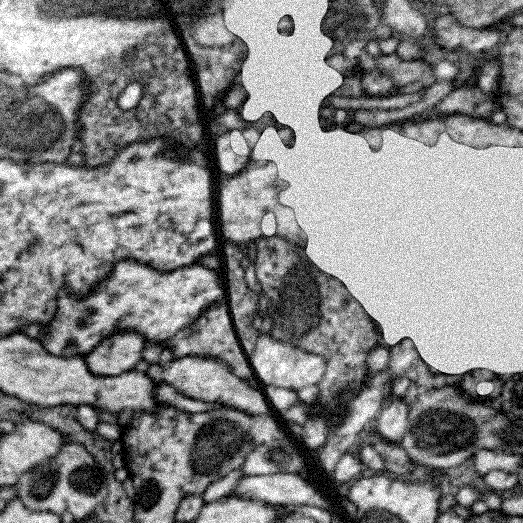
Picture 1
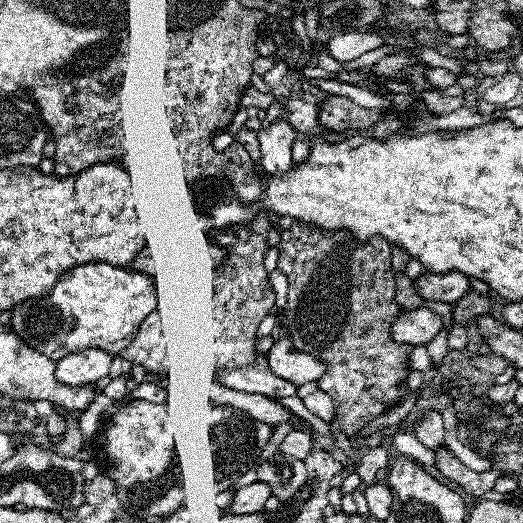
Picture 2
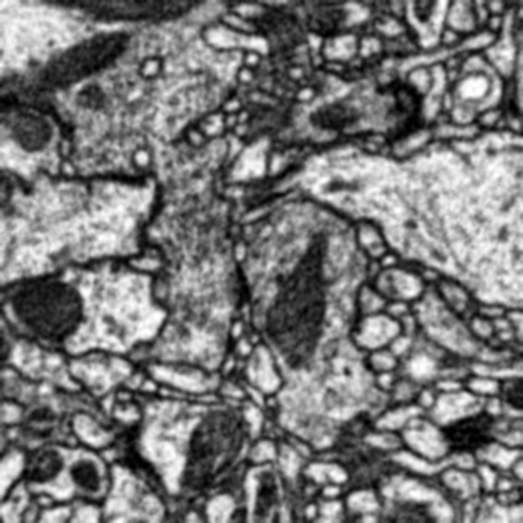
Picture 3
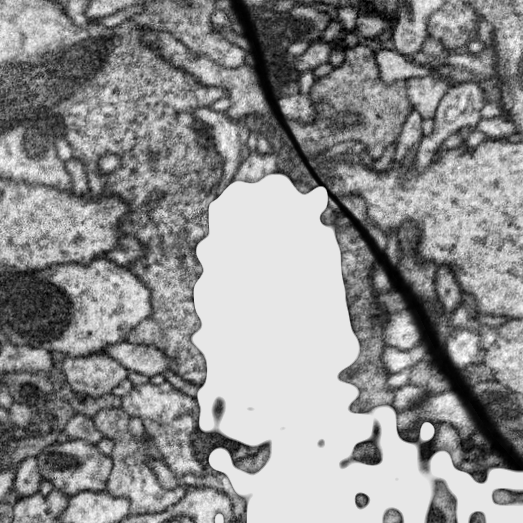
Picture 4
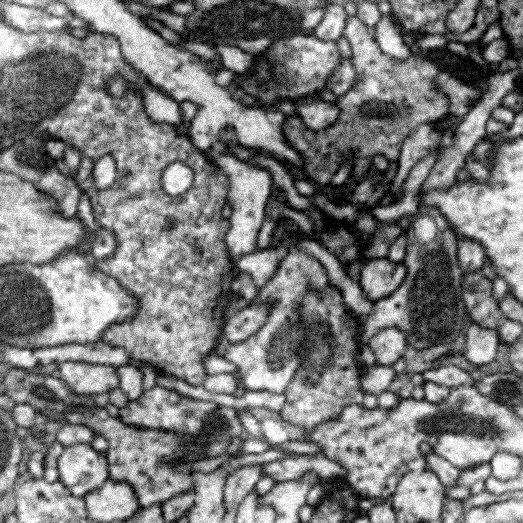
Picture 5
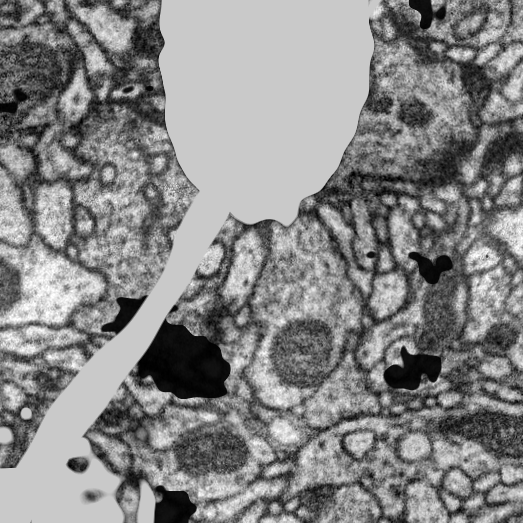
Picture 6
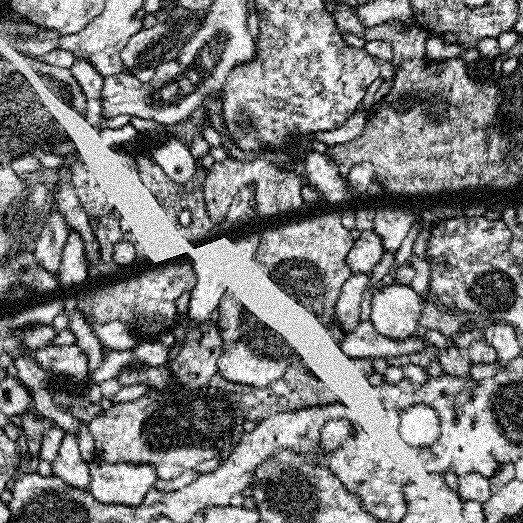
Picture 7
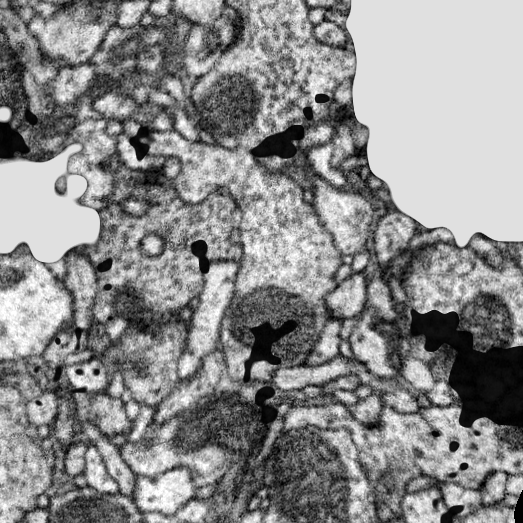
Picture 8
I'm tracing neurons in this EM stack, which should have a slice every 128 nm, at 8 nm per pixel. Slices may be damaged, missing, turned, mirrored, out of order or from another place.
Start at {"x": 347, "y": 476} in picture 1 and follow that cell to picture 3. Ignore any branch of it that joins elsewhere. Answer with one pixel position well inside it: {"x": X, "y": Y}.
{"x": 320, "y": 473}

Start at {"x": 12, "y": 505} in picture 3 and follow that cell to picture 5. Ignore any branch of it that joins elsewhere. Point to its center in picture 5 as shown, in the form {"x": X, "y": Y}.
{"x": 36, "y": 463}

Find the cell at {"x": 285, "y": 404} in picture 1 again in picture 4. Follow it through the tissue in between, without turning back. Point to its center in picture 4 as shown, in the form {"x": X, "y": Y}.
{"x": 143, "y": 359}

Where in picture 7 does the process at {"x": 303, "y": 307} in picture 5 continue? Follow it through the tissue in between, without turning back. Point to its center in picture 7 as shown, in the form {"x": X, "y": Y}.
{"x": 303, "y": 377}

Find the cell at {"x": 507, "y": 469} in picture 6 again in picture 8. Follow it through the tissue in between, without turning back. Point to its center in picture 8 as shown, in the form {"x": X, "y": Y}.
{"x": 518, "y": 485}

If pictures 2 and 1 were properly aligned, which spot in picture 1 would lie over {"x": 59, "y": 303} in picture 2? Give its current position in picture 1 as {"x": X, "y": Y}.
{"x": 69, "y": 305}

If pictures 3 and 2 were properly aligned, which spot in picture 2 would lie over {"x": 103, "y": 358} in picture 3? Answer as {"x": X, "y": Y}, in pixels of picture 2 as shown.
{"x": 83, "y": 361}

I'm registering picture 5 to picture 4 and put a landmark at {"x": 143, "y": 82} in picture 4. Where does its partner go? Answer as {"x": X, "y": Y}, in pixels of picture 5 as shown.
{"x": 130, "y": 89}

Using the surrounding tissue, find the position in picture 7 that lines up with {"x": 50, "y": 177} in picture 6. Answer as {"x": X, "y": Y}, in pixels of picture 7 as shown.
{"x": 71, "y": 198}

